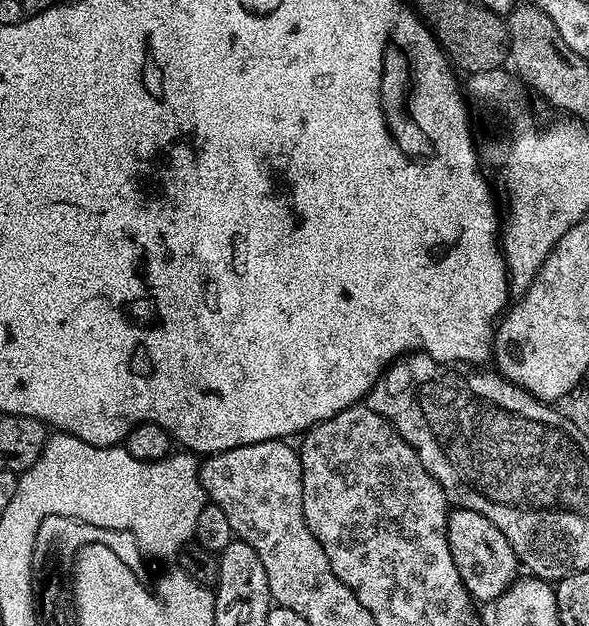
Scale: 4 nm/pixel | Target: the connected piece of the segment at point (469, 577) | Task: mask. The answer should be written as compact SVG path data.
M450 509L447 544L451 548L455 568L459 568L459 576L474 603L496 603L501 594L507 592L510 584L516 582L519 577L519 563L507 536L503 536L503 532L499 532L499 528L495 528L495 524L487 520L487 516L479 516L479 512Z

